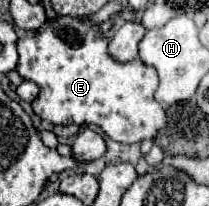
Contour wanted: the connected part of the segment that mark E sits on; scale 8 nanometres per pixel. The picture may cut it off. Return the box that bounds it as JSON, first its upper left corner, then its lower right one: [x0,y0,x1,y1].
[17,16,167,144]

